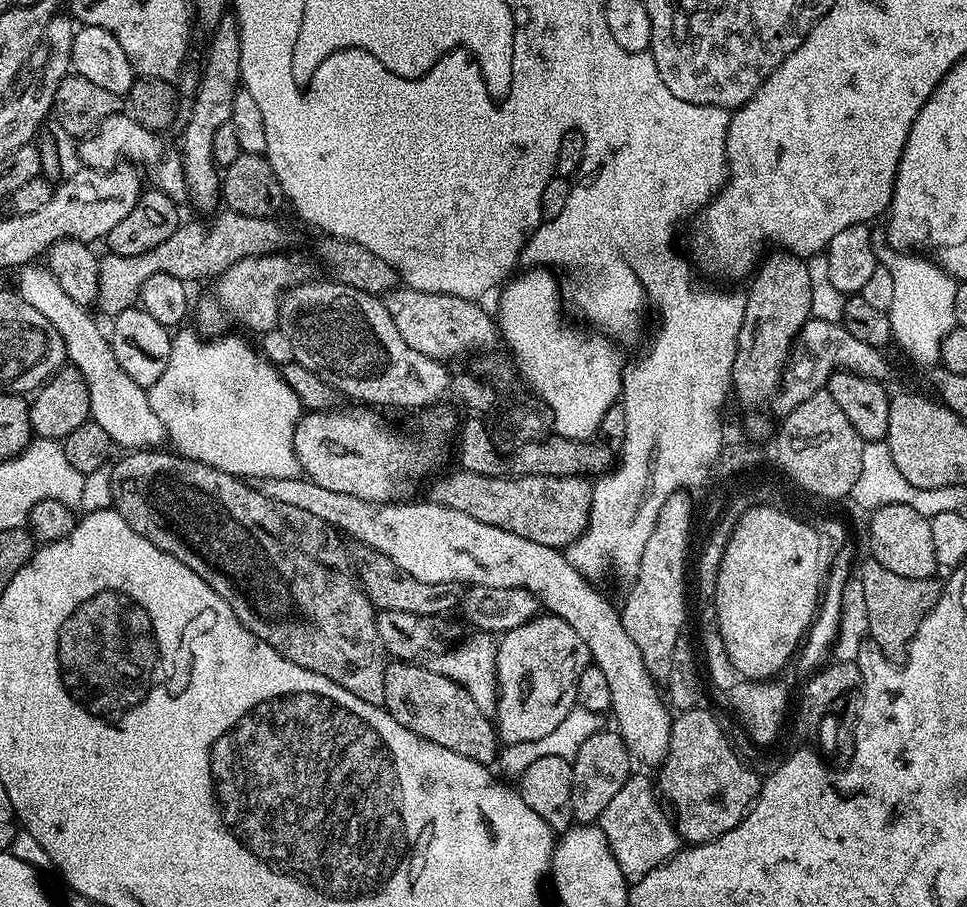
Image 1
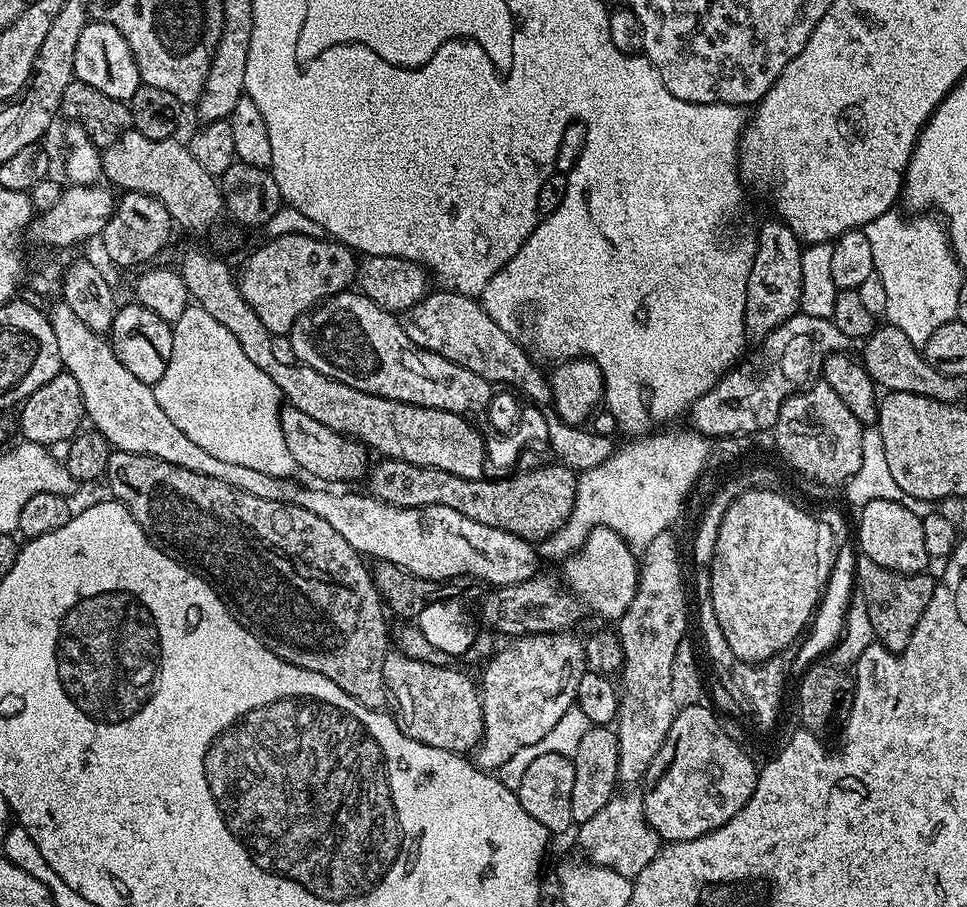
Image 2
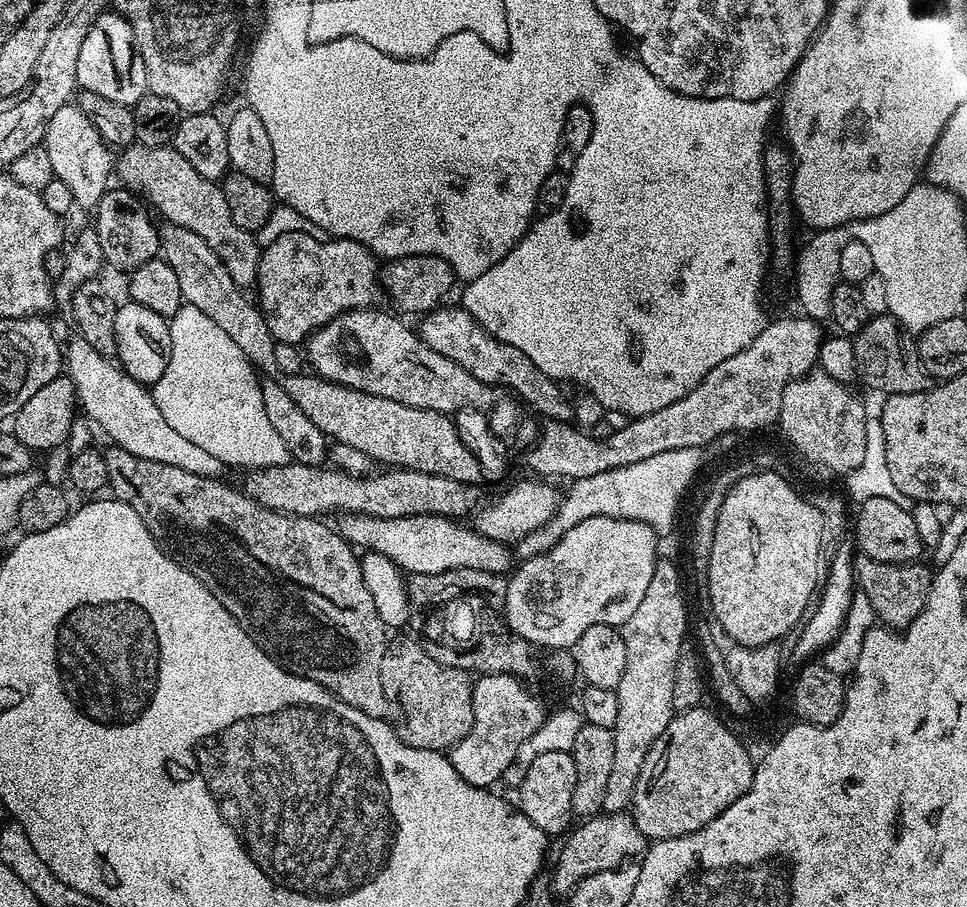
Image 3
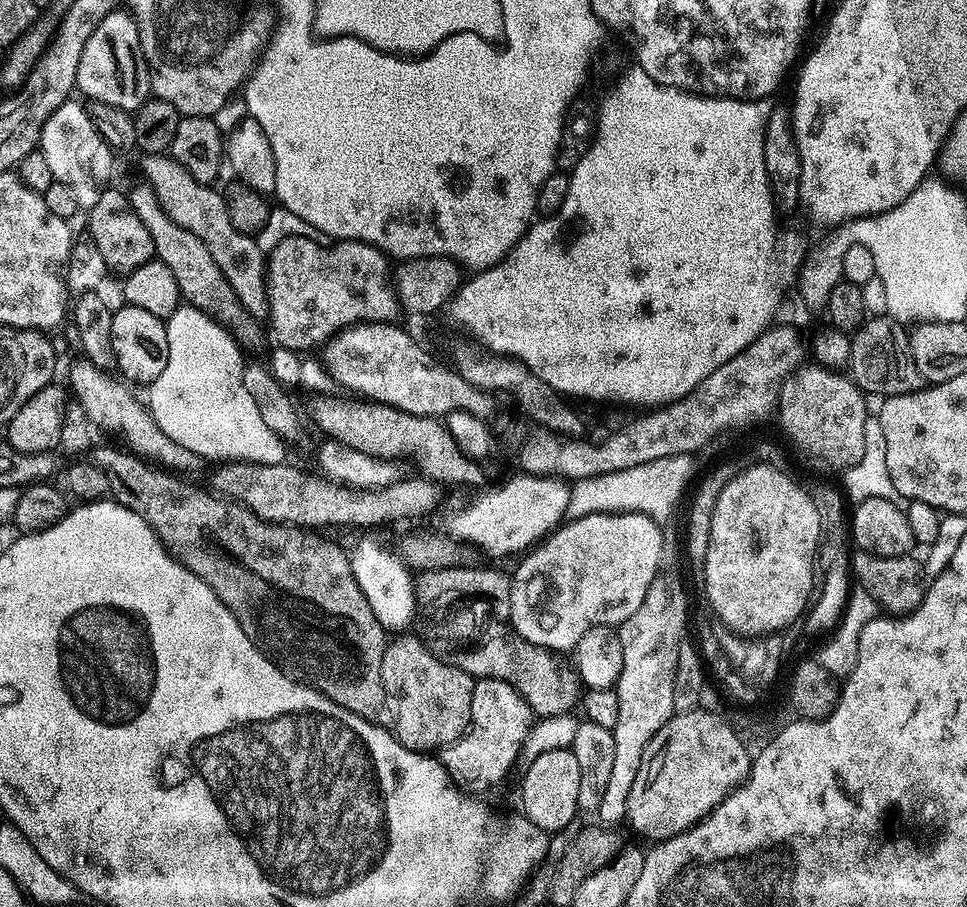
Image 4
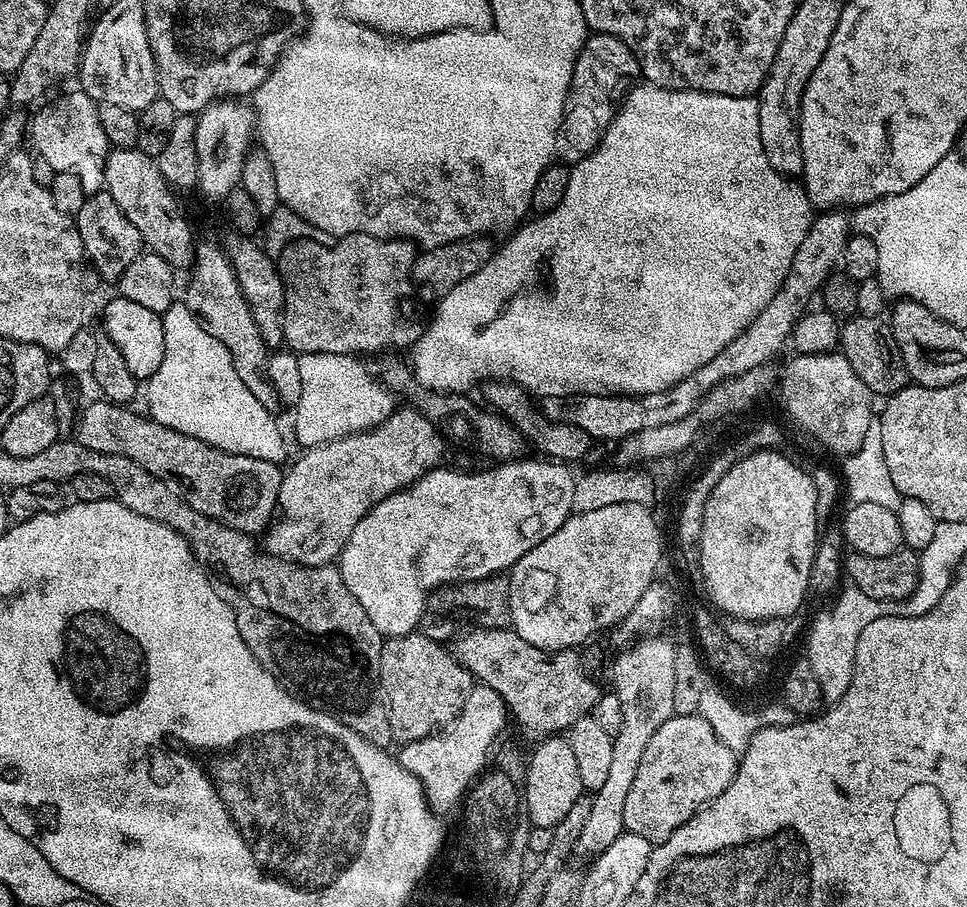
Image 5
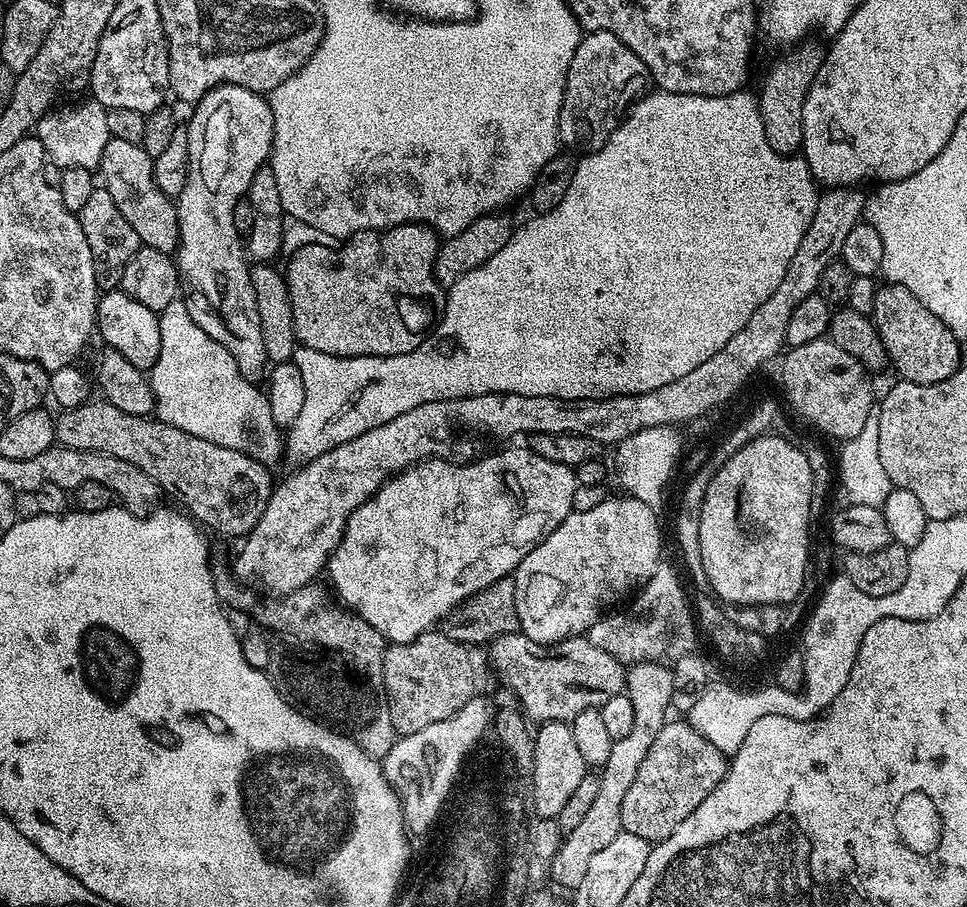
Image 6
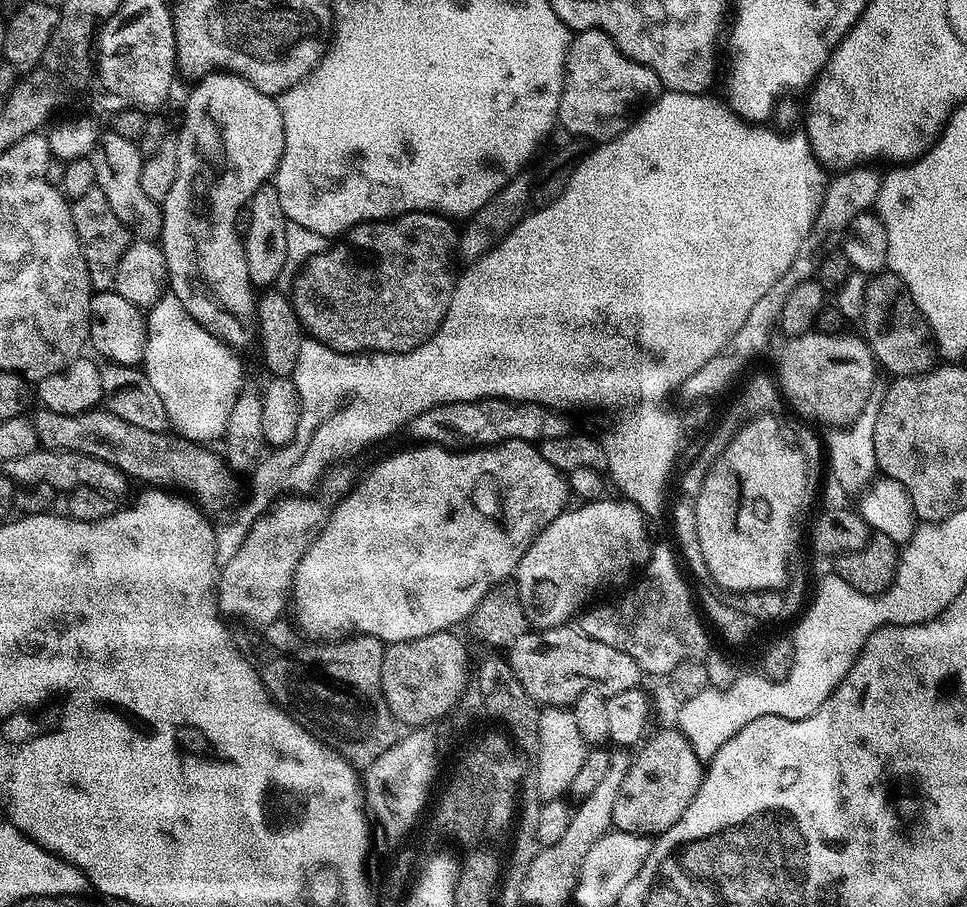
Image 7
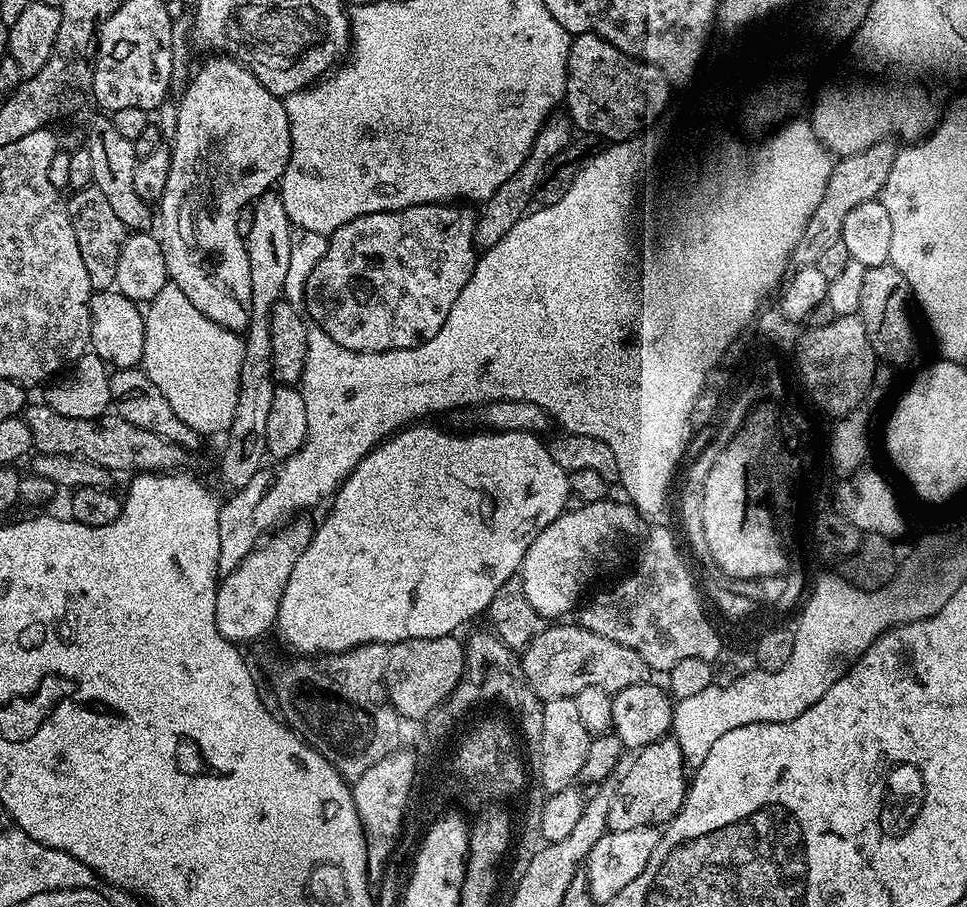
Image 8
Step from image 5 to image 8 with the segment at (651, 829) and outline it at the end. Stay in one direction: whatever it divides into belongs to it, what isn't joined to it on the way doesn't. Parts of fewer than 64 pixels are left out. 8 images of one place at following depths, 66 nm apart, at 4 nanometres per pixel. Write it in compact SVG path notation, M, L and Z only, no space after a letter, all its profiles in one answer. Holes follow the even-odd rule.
M676 739L659 740L656 744L639 749L635 756L632 769L621 778L620 785L615 785L612 793L608 815L609 832L667 825L680 813L688 794L690 772L686 770L685 756Z

